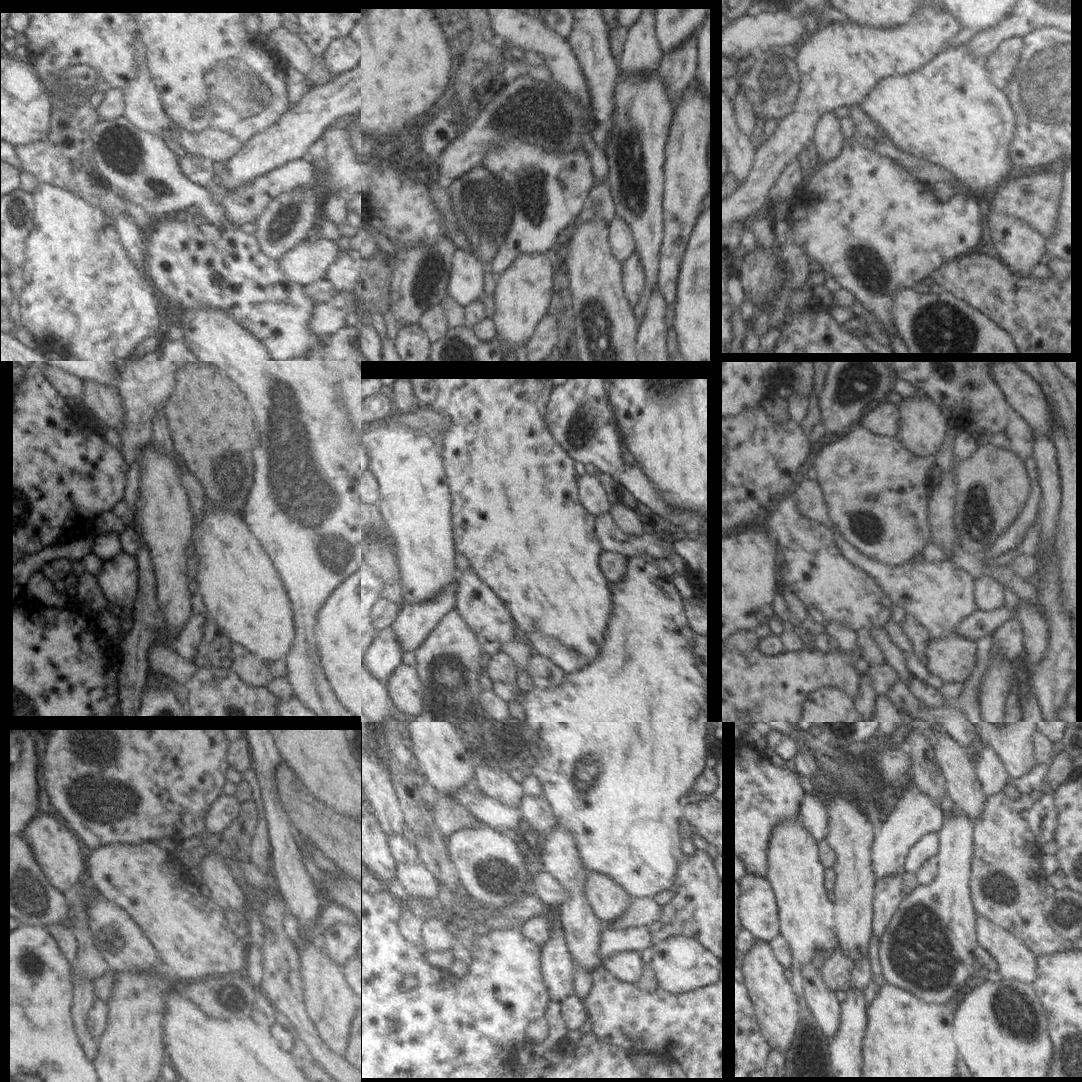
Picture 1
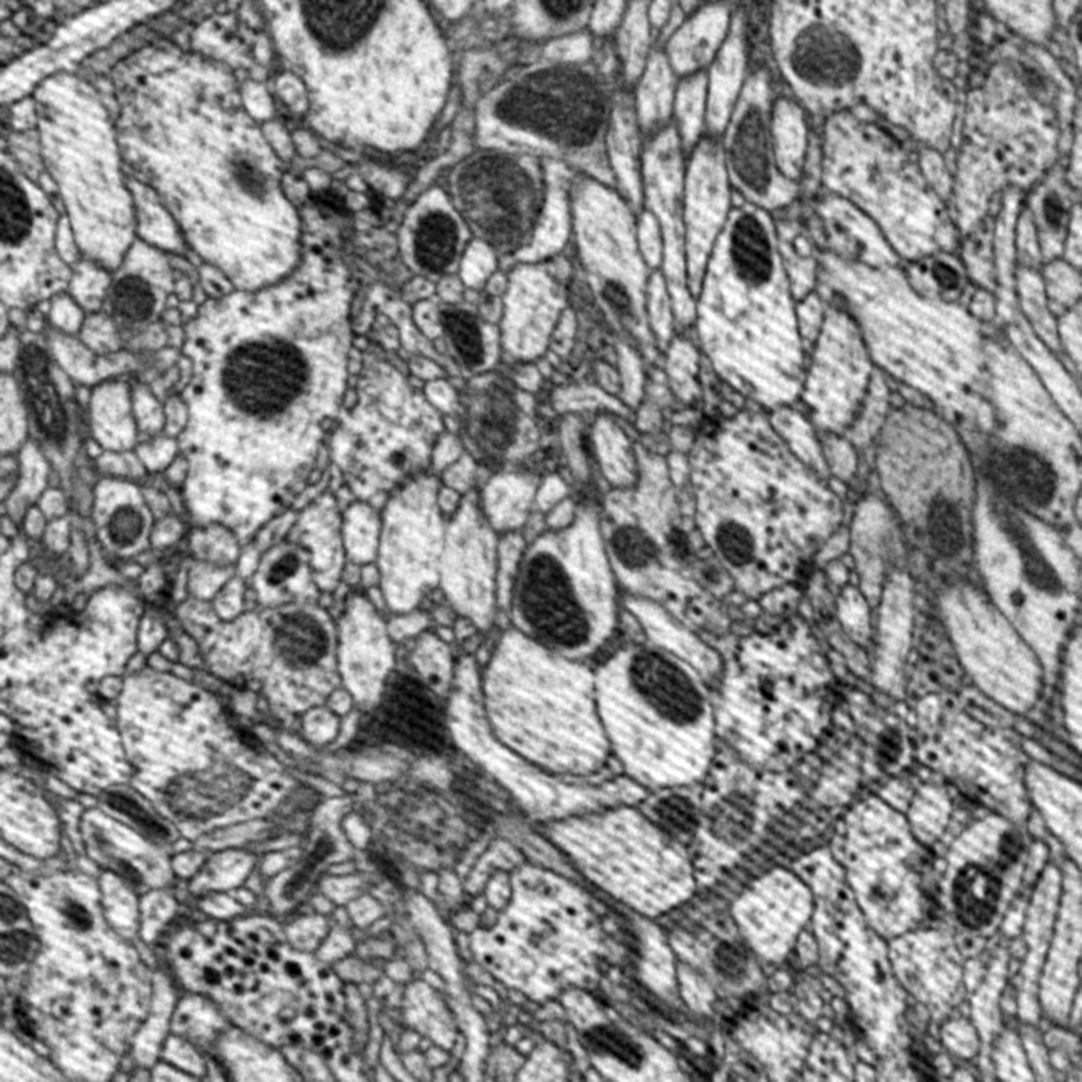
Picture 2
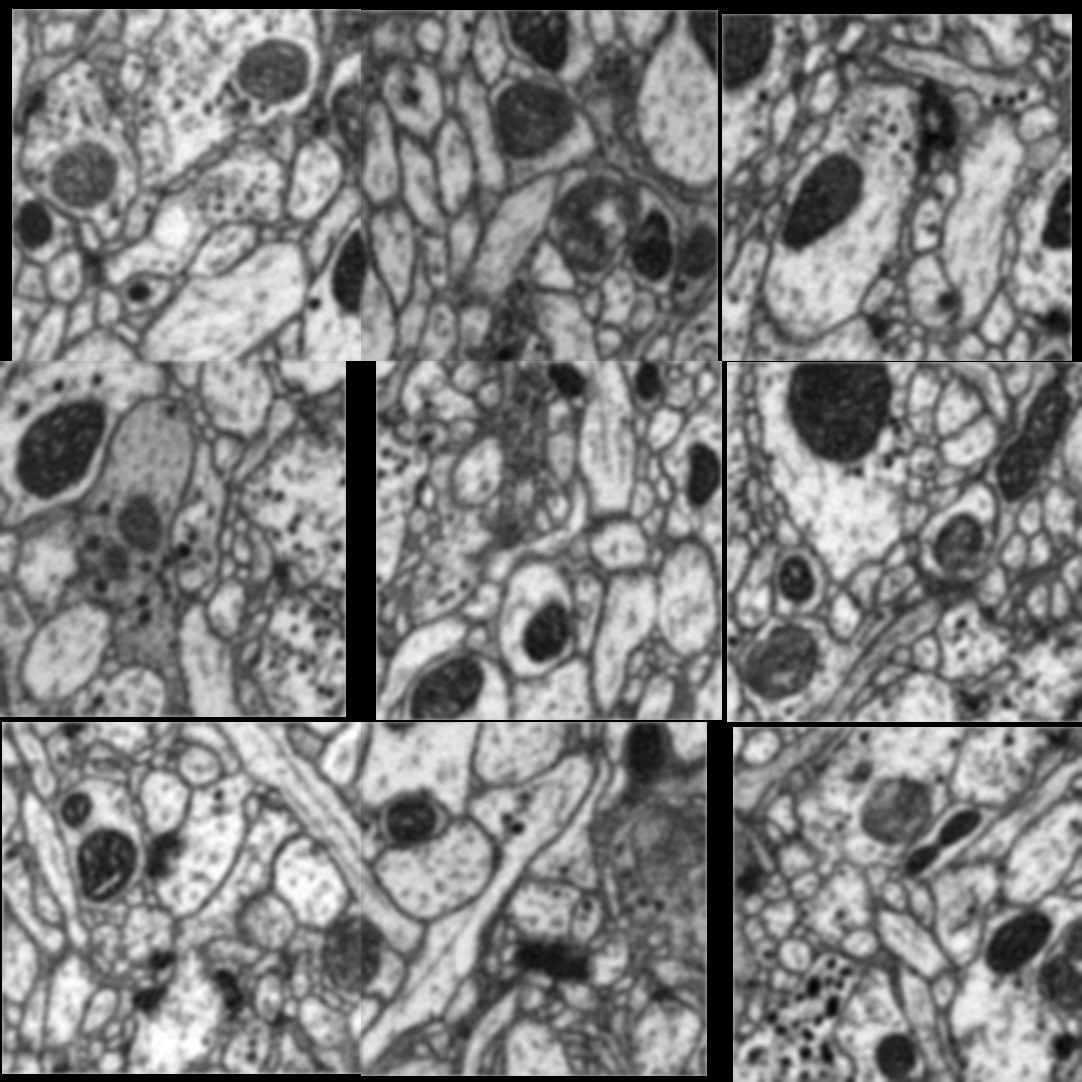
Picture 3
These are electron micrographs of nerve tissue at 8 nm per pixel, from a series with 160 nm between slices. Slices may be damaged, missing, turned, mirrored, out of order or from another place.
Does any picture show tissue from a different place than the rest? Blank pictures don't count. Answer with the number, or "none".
none

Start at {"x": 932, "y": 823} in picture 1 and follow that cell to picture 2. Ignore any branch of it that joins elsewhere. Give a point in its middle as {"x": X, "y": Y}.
{"x": 509, "y": 495}

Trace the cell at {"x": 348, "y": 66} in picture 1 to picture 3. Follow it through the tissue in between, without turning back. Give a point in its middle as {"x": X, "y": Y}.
{"x": 760, "y": 747}

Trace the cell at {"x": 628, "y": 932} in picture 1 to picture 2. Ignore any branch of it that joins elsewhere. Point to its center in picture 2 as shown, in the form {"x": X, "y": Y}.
{"x": 206, "y": 581}

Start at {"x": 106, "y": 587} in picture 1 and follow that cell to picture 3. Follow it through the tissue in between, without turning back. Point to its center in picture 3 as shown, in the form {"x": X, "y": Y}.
{"x": 226, "y": 608}

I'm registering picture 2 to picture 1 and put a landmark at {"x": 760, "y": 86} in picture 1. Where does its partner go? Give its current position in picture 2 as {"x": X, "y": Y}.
{"x": 412, "y": 814}

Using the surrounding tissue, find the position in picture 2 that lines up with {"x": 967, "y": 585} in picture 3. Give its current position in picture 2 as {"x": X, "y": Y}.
{"x": 111, "y": 583}

